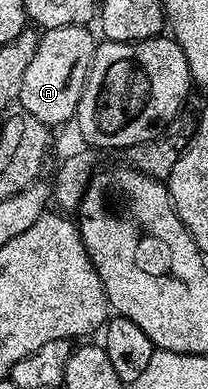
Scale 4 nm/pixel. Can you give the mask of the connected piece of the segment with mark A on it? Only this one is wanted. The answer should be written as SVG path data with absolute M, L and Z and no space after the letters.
M67 25L45 29L40 33L38 51L34 51L34 59L30 59L22 79L18 105L19 108L30 111L30 115L34 115L34 119L44 125L64 125L75 118L98 44L97 38L92 38L90 30L82 25Z

